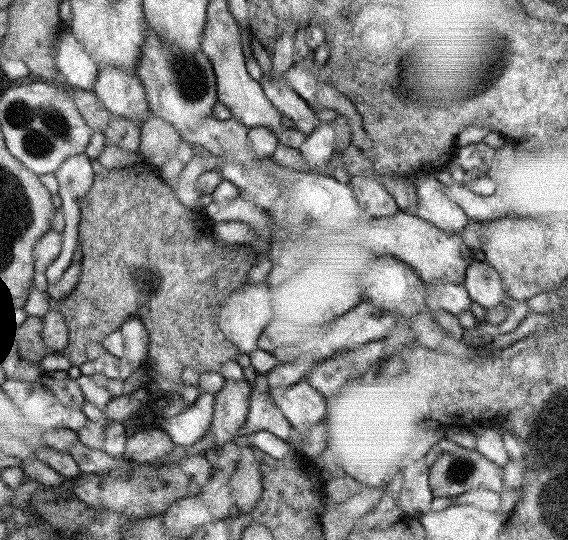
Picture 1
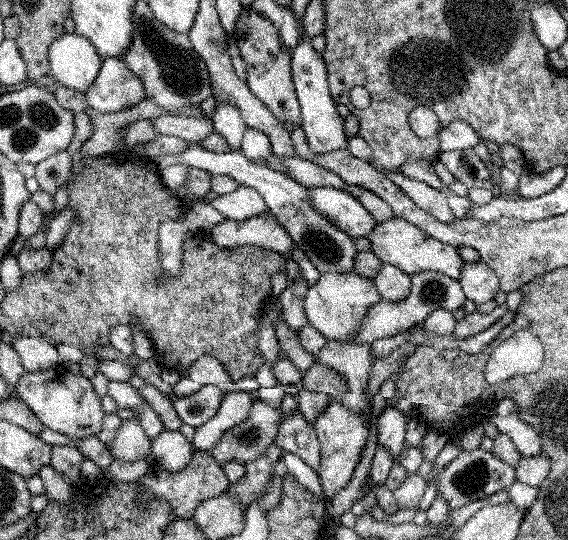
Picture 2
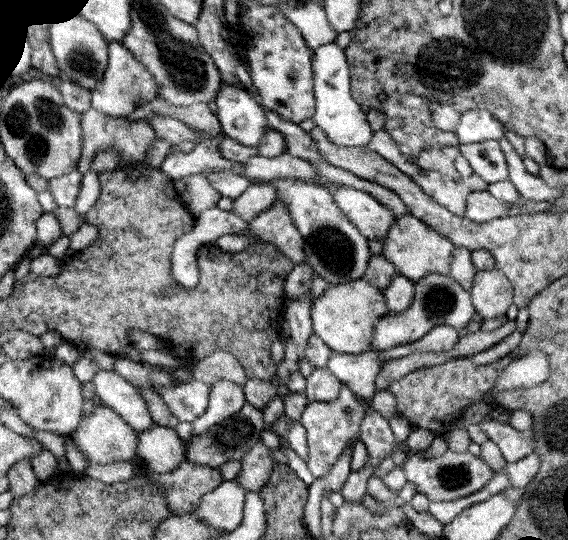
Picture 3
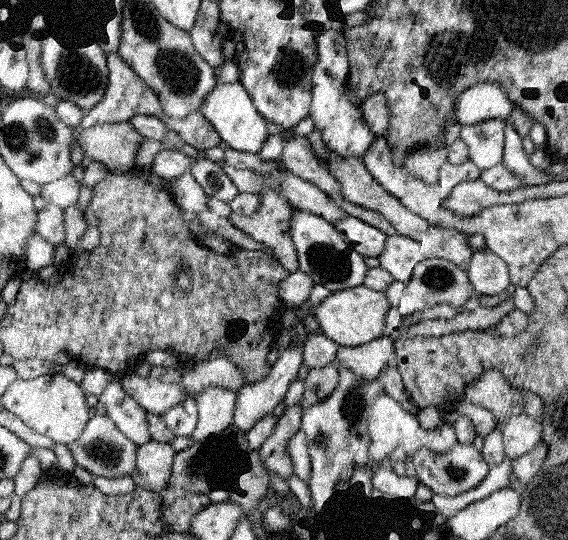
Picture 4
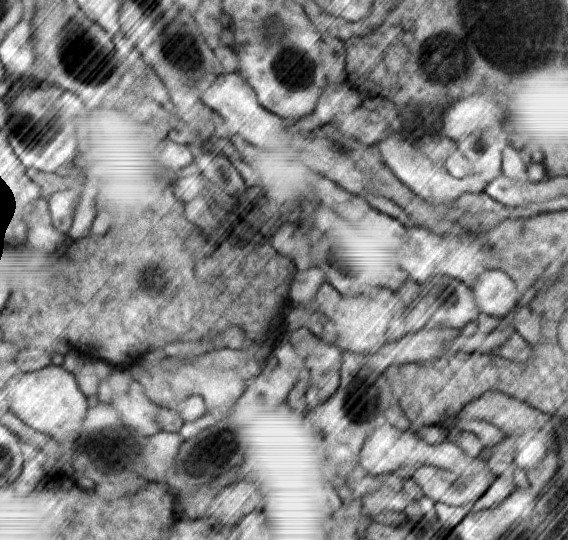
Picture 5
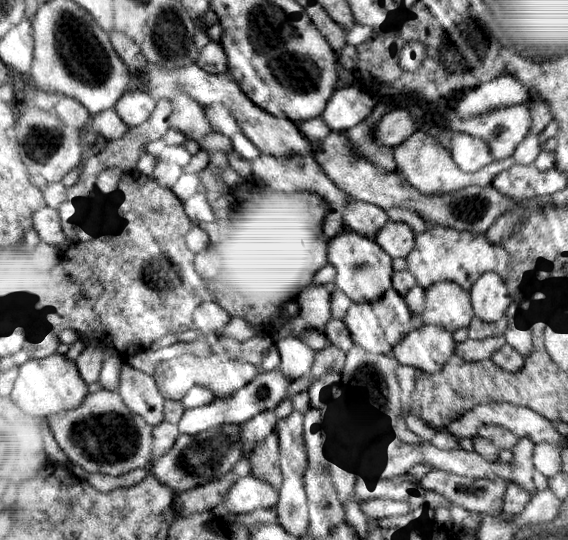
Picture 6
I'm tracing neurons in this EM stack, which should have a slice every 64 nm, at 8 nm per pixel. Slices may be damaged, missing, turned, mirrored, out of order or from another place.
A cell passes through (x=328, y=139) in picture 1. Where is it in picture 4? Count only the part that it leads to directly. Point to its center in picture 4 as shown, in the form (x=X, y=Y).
(x=343, y=126)

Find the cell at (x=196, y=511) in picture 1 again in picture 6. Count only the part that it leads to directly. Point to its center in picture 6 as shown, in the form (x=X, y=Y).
(x=250, y=493)

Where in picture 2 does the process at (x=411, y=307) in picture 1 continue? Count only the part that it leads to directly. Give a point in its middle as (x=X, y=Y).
(x=395, y=283)

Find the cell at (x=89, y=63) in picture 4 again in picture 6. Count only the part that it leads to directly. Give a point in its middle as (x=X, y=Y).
(x=75, y=55)

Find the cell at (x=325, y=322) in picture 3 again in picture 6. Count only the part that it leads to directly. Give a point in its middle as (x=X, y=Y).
(x=380, y=327)

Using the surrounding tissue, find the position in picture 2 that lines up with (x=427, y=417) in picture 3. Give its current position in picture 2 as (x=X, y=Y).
(x=447, y=414)

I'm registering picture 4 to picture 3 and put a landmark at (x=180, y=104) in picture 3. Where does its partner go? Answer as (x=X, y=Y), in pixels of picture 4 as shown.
(x=175, y=113)

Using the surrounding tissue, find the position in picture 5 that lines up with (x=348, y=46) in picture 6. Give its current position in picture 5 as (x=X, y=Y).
(x=340, y=41)

